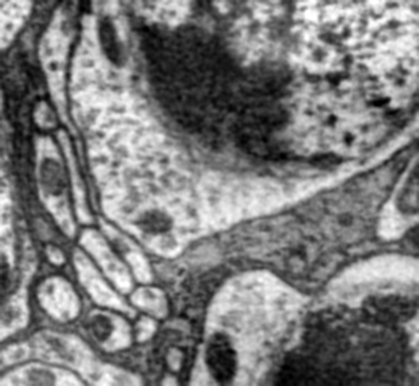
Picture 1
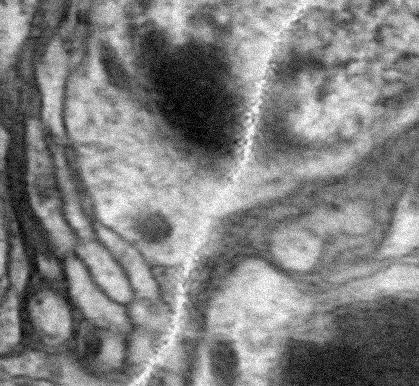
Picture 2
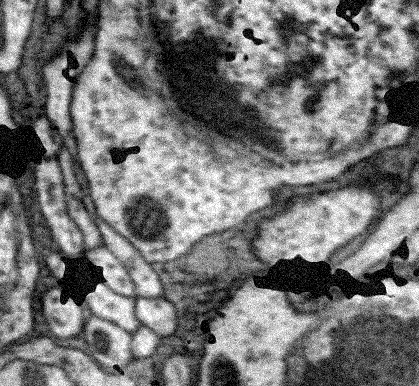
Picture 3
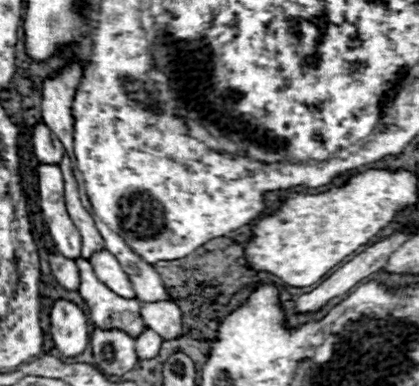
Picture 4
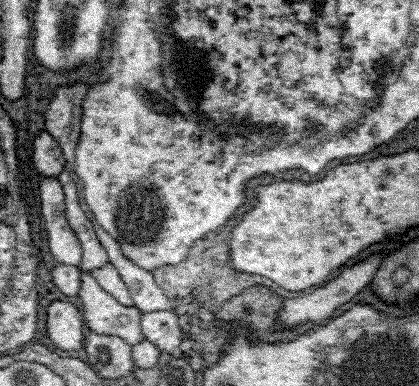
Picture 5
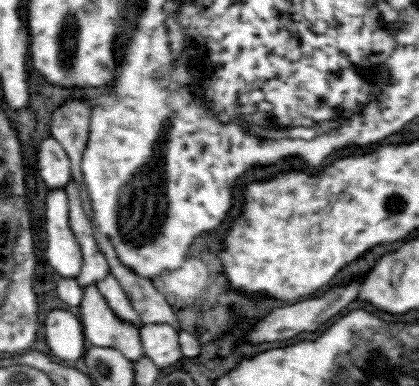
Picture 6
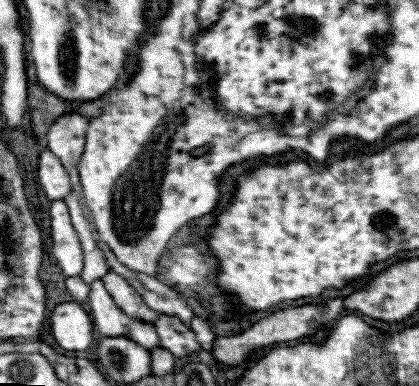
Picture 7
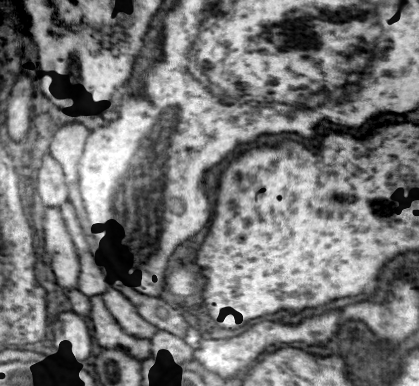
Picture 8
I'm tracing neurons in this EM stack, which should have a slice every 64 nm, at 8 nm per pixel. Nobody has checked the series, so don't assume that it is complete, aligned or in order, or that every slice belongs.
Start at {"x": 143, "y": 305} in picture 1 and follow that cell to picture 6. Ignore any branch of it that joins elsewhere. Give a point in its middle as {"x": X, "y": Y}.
{"x": 161, "y": 346}

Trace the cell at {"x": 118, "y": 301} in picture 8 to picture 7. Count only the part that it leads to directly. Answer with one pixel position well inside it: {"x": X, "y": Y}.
{"x": 127, "y": 300}

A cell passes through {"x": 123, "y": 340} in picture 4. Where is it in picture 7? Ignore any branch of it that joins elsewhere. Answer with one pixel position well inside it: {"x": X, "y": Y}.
{"x": 128, "y": 361}

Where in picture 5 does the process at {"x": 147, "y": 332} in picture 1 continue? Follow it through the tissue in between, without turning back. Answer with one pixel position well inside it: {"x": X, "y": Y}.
{"x": 146, "y": 356}

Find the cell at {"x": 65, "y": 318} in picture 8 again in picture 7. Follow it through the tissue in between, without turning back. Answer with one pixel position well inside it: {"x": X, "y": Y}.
{"x": 71, "y": 326}

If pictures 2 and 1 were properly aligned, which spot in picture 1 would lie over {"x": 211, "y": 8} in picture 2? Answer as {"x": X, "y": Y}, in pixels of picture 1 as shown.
{"x": 214, "y": 0}

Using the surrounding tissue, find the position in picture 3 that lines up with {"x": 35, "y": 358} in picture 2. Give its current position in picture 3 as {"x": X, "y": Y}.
{"x": 46, "y": 343}

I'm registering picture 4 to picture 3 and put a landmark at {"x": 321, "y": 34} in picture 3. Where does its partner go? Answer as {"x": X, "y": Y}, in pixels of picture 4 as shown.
{"x": 331, "y": 34}

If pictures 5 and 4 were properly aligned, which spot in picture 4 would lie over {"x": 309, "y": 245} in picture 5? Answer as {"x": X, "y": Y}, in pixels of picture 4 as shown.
{"x": 318, "y": 245}

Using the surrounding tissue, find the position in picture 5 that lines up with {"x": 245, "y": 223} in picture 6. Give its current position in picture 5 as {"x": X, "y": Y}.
{"x": 242, "y": 216}

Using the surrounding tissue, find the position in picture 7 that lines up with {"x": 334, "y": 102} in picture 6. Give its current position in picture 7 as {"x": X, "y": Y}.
{"x": 338, "y": 103}

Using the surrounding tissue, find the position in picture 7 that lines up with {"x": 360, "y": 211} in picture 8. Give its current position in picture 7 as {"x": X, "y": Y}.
{"x": 362, "y": 222}

